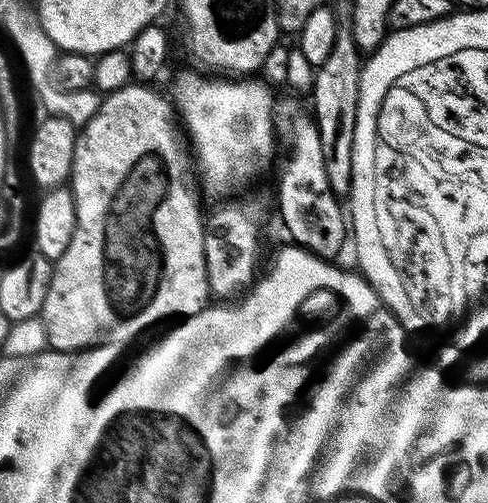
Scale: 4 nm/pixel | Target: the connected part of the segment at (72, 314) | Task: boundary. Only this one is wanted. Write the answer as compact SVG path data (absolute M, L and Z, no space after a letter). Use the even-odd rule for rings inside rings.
M131 81L108 94L76 134L69 186L75 199L77 221L69 249L54 260L41 312L50 350L88 351L91 347L105 345L119 347L133 342L142 331L166 319L175 321L196 315L208 306L203 240L205 211L199 208L201 191L193 174L192 160L179 144L180 131L172 100L154 91L151 85ZM139 215L147 215L147 223L151 223L151 227L139 231L139 235L155 235L155 239L147 239L139 251L135 251L135 247L119 247L119 239L111 239L111 235L135 235L135 227L115 227L115 223L135 223Z

